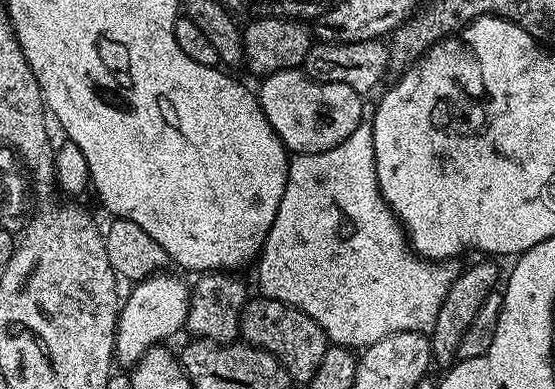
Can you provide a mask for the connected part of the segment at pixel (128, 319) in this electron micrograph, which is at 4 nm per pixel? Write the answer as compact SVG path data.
M168 273L151 275L140 280L120 306L118 325L115 328L114 358L127 367L133 367L148 348L166 342L167 338L184 328L188 315L190 288L179 278Z

